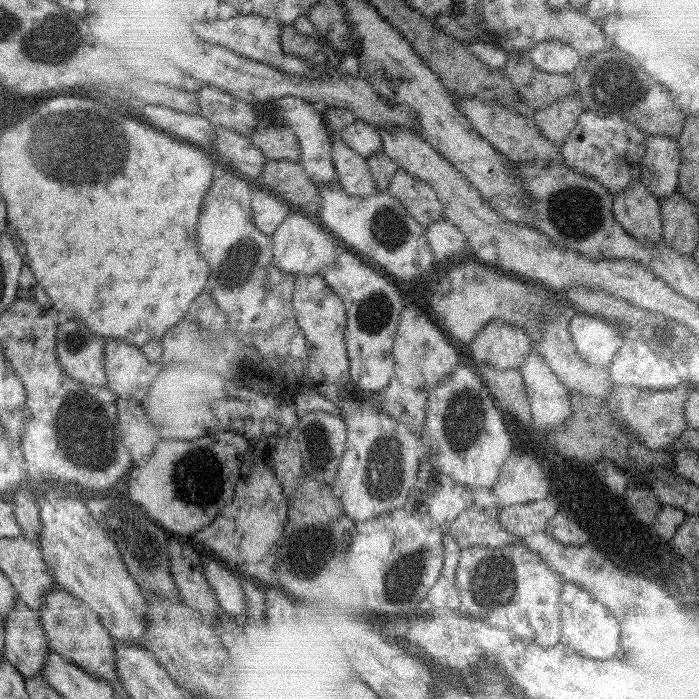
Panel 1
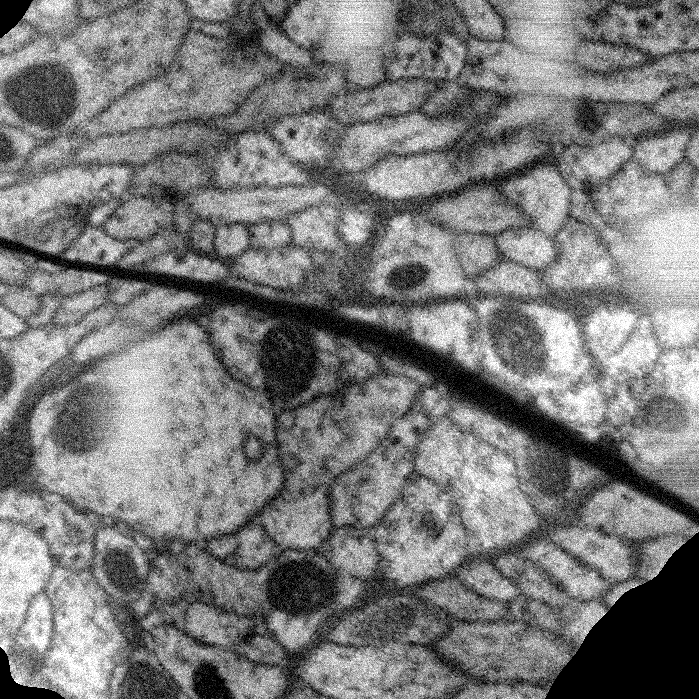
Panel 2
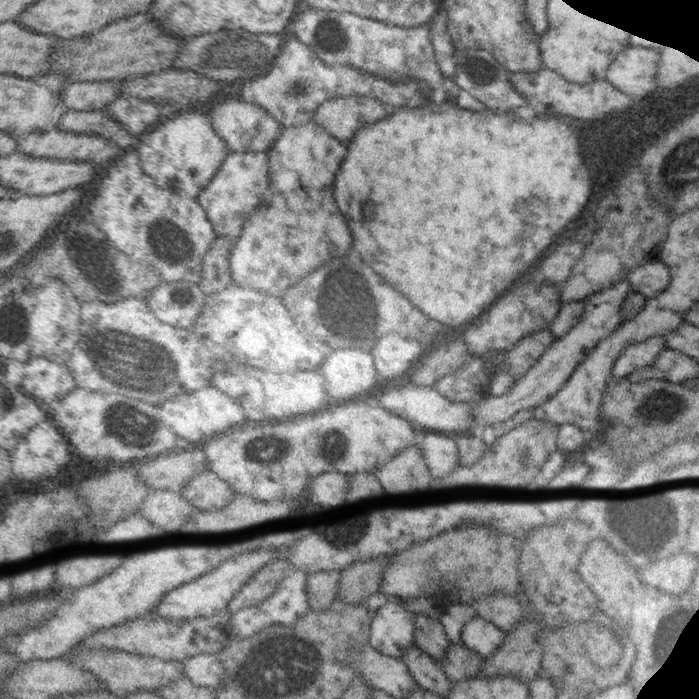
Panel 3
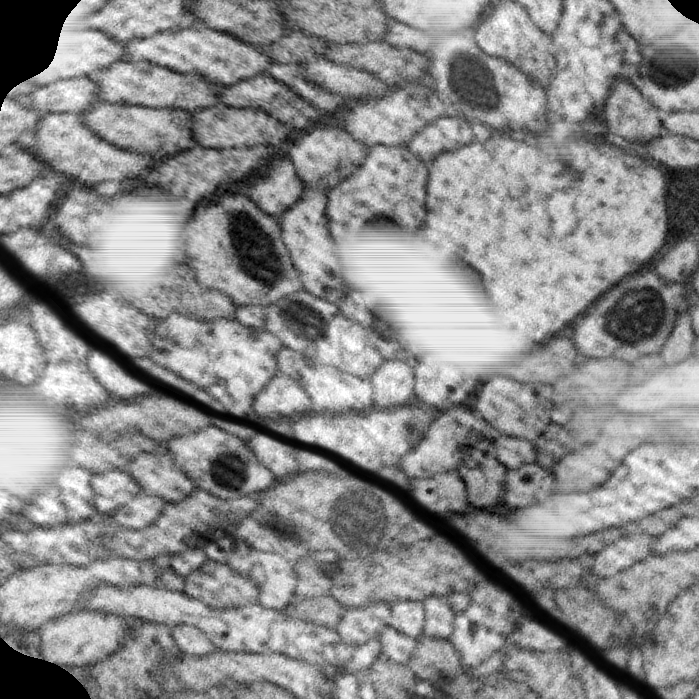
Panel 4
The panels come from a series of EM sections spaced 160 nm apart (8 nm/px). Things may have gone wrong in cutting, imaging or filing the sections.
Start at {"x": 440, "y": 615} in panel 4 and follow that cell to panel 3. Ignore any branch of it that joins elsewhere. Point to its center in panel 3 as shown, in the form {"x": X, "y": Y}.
{"x": 428, "y": 637}

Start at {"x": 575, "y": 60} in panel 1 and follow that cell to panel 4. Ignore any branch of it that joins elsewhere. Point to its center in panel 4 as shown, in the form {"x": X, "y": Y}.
{"x": 406, "y": 618}

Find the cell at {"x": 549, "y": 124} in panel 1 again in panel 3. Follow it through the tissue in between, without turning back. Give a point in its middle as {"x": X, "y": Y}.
{"x": 322, "y": 586}

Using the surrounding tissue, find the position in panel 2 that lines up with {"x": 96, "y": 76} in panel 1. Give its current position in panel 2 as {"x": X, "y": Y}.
{"x": 43, "y": 362}

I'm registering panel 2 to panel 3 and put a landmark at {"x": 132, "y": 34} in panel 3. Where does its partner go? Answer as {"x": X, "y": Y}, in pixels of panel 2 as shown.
{"x": 442, "y": 666}

